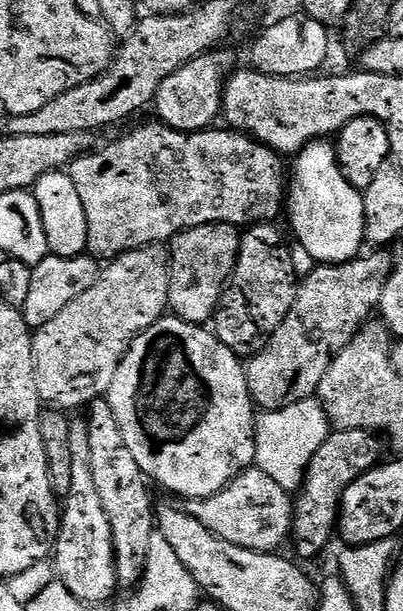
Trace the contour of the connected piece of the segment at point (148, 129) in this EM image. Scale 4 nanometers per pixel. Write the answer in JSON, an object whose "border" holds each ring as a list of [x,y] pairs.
{"border":[[[151,121],[152,123],[144,123],[141,127],[136,127],[133,131],[128,131],[125,135],[120,135],[117,139],[109,141],[105,147],[97,146],[95,149],[88,152],[87,155],[80,155],[70,166],[67,168],[66,174],[68,174],[74,181],[74,189],[78,189],[78,197],[82,201],[82,209],[86,209],[86,233],[88,234],[88,249],[87,254],[91,255],[93,259],[97,261],[111,261],[118,258],[120,255],[124,255],[128,251],[136,251],[140,247],[154,247],[157,245],[167,244],[176,235],[181,235],[186,229],[194,229],[198,225],[210,225],[211,223],[229,223],[236,228],[243,228],[245,225],[251,225],[253,223],[271,223],[277,217],[276,214],[283,212],[286,207],[286,167],[284,171],[285,160],[282,158],[280,152],[272,151],[269,149],[266,143],[259,142],[252,138],[247,133],[241,133],[235,129],[223,129],[224,131],[216,131],[217,129],[209,129],[207,131],[175,131],[170,129],[166,124],[159,121]]]}

